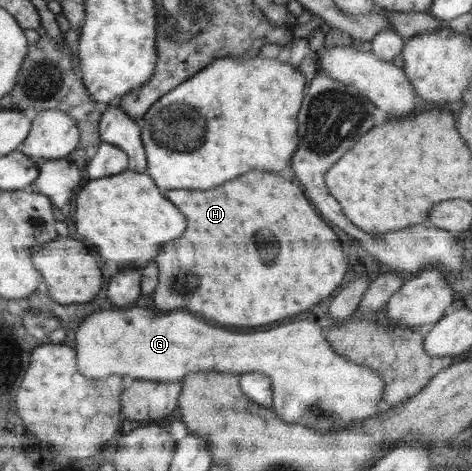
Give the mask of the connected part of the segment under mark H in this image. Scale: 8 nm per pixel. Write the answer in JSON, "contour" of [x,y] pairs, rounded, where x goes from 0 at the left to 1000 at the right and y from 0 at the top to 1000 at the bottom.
{"contour":[[[534,361],[525,369],[513,369],[453,403],[394,403],[373,401],[358,403],[347,416],[377,437],[377,446],[394,459],[398,467],[398,484],[386,497],[386,505],[360,514],[347,522],[347,531],[335,539],[331,561],[339,573],[335,586],[335,607],[324,620],[324,635],[335,658],[407,658],[407,662],[424,662],[436,675],[449,675],[466,688],[504,688],[504,692],[555,692],[555,688],[576,688],[585,679],[636,667],[644,658],[653,658],[657,650],[674,645],[678,637],[695,633],[729,594],[733,582],[733,556],[729,556],[729,539],[716,514],[716,501],[703,493],[703,484],[695,476],[686,476],[678,467],[678,459],[665,450],[665,442],[657,437],[657,429],[640,416],[636,399],[623,386],[606,386],[602,378],[593,378],[589,369],[576,365],[559,365],[559,361]]]}

